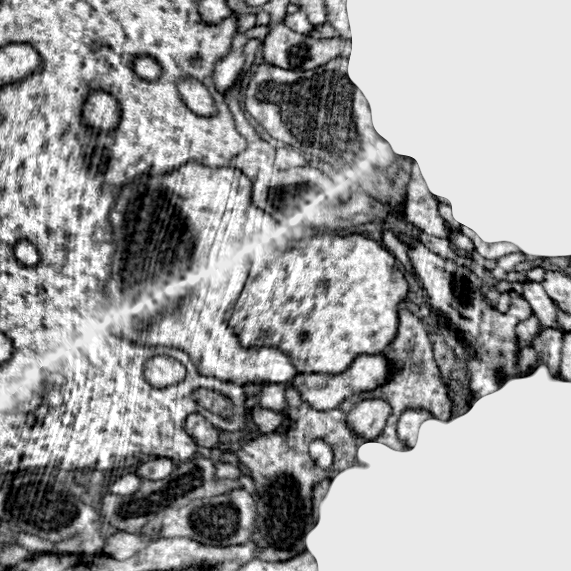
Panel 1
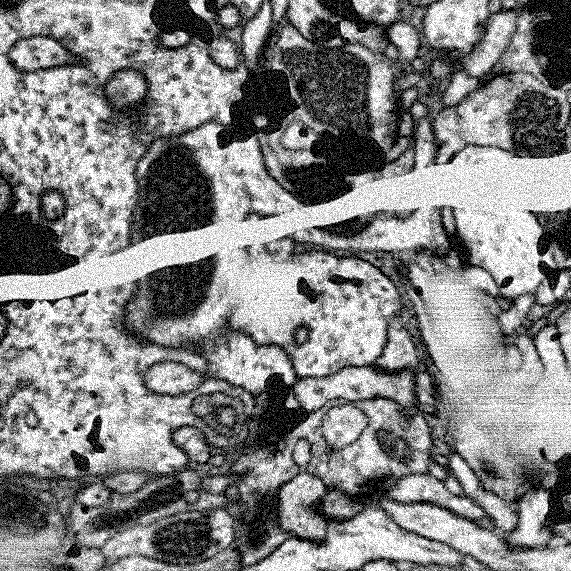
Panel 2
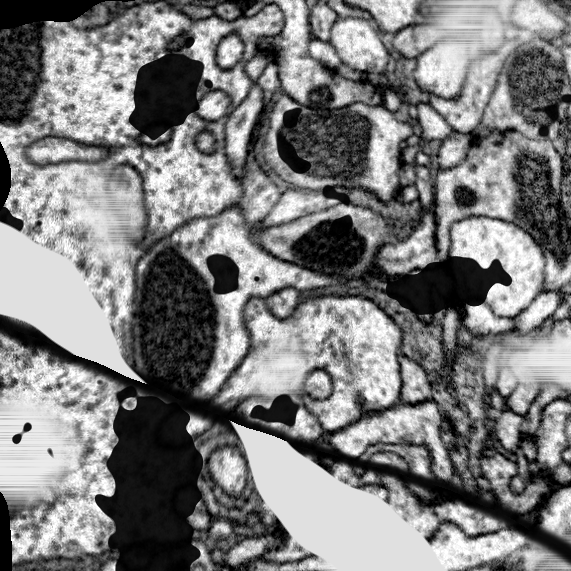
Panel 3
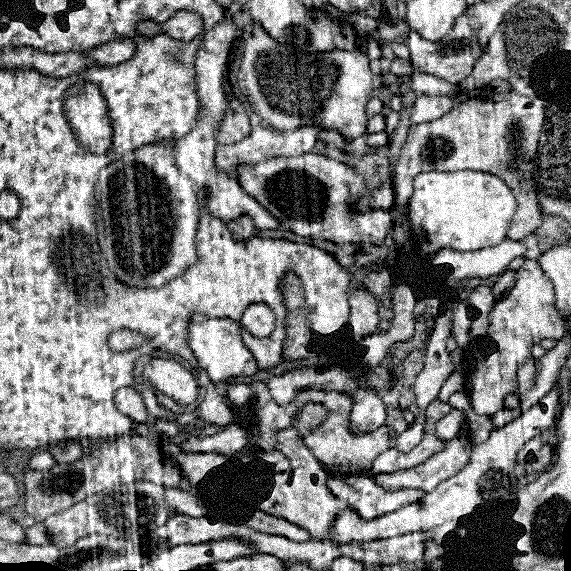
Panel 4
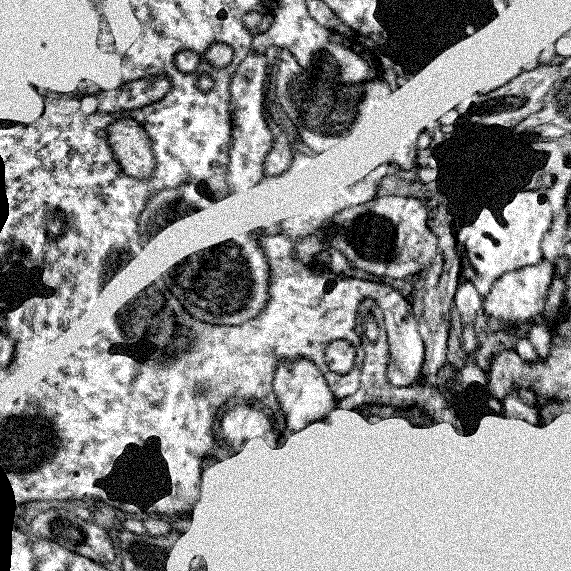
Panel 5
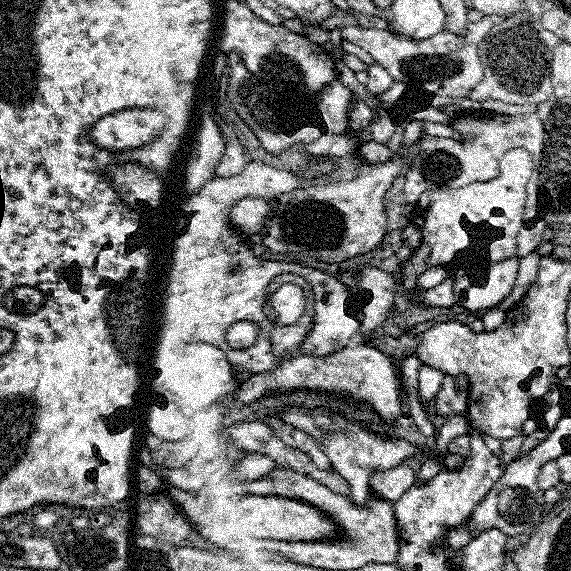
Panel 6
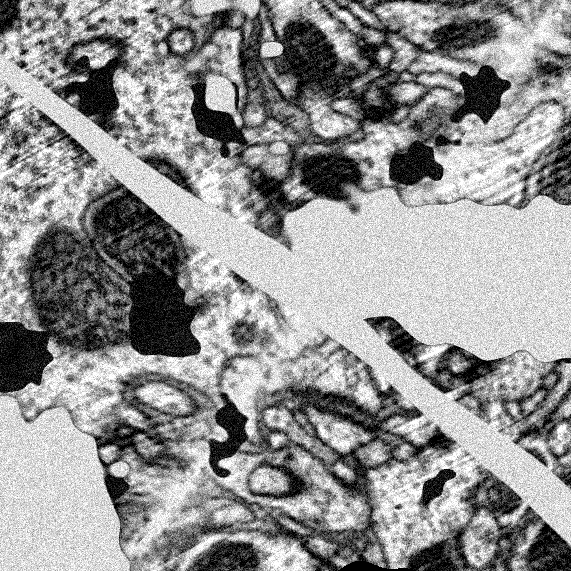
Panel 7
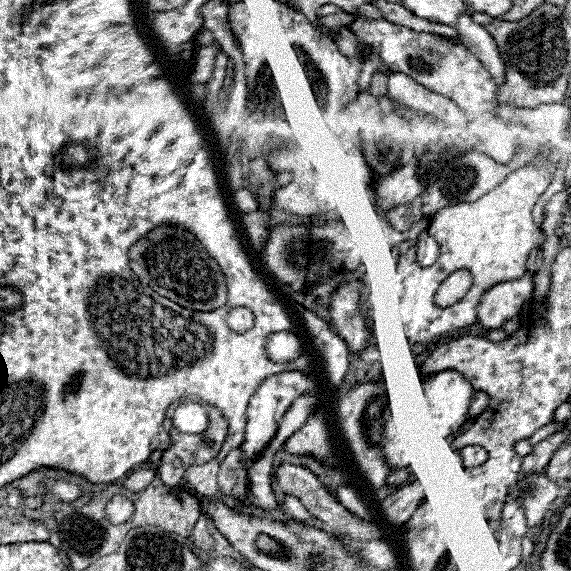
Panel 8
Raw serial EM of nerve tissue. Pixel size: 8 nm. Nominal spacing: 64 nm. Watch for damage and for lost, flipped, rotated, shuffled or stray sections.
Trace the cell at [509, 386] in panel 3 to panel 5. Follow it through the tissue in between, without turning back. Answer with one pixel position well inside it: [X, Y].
[527, 352]

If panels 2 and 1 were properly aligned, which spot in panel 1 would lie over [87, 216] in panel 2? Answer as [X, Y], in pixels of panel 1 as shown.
[64, 266]

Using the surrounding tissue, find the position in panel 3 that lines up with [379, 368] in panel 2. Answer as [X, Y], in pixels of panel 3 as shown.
[405, 410]

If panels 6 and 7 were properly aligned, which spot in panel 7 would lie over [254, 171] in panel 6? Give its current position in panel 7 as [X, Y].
[271, 123]

